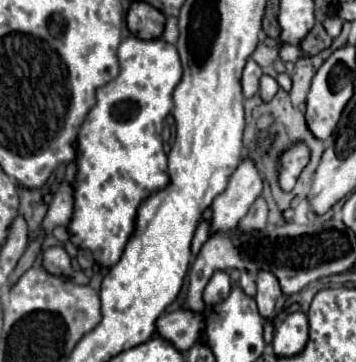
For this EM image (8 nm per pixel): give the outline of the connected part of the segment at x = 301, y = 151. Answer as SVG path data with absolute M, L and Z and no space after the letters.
M305 144L291 146L283 154L281 164L279 164L279 186L289 192L295 186L295 180L301 174L301 170L305 168L307 162L309 162L309 150L307 150L307 146Z

